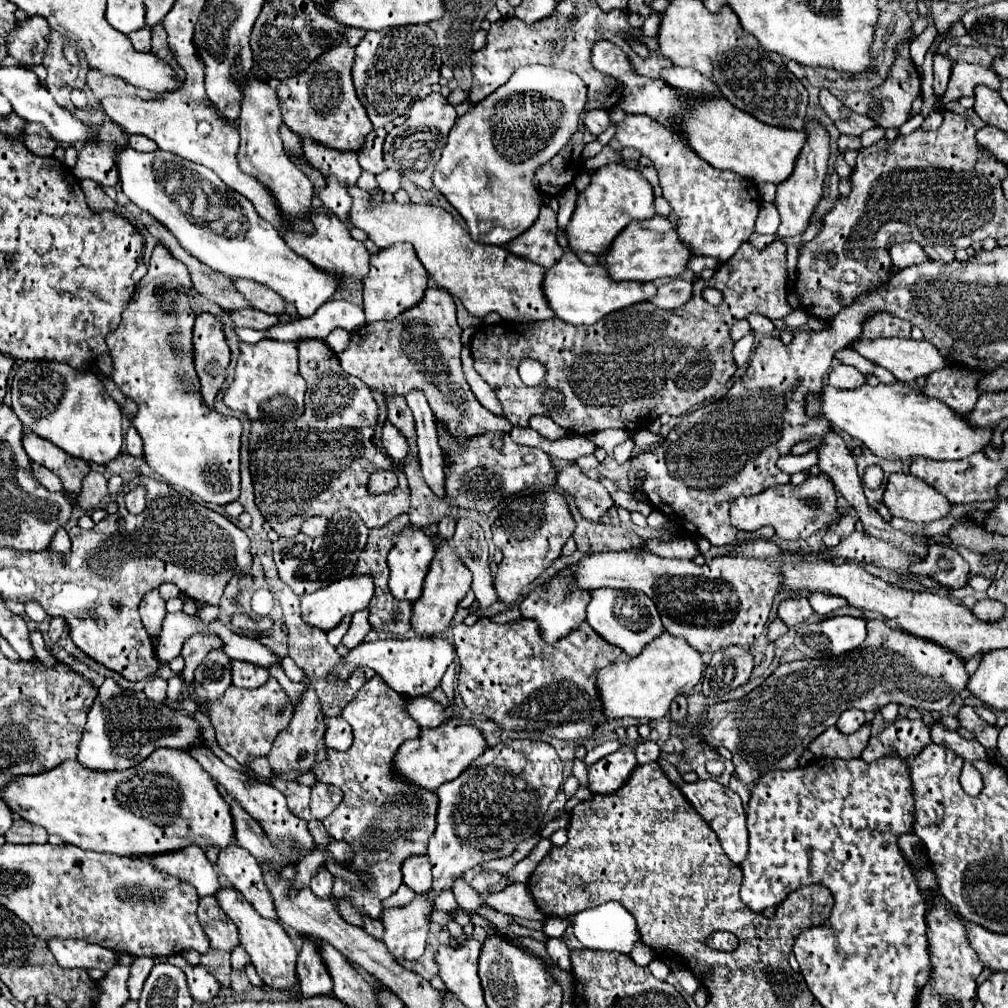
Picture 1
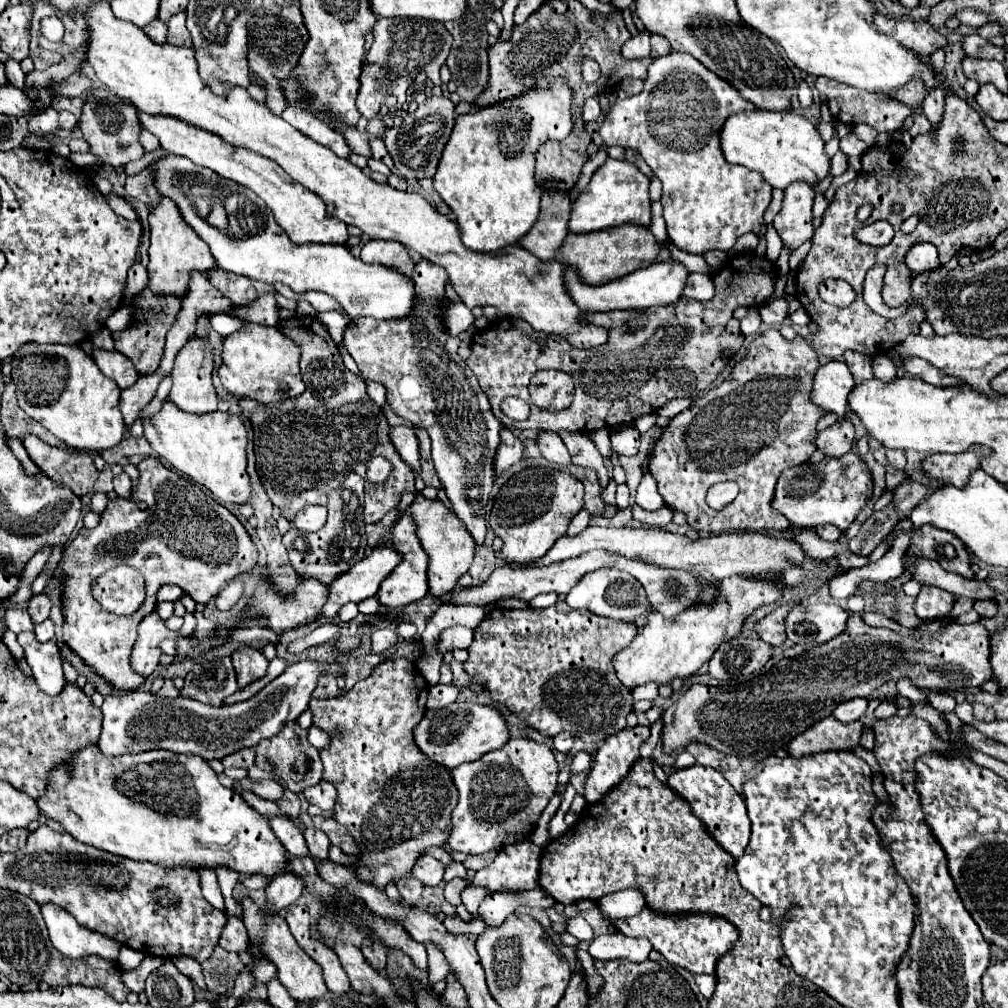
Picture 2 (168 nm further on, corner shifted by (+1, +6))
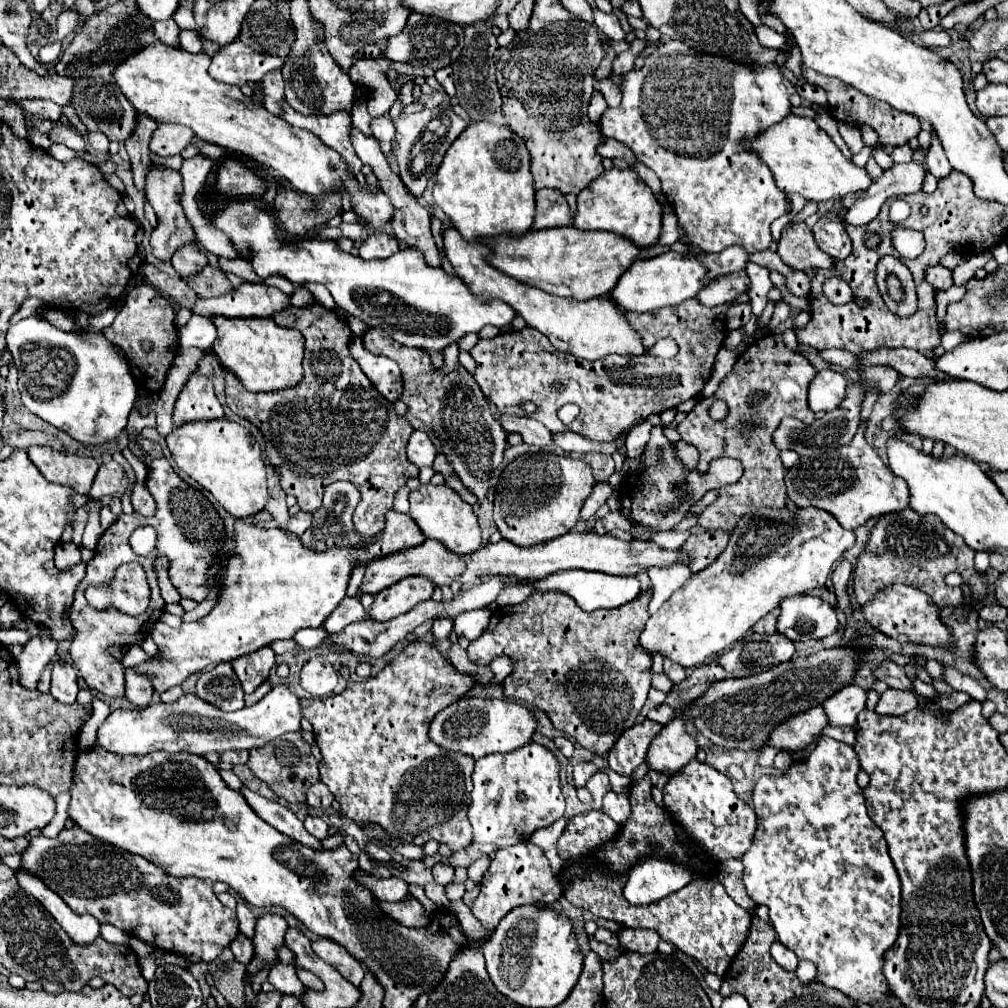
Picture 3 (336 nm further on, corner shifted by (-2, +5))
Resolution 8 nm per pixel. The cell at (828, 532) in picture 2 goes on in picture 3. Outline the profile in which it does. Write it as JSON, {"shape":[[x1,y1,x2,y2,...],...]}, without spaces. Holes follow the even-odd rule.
{"shape":[[787,508,785,510,757,510,753,514,745,514,745,518,737,520,737,526,731,532,729,544,725,552,705,570,693,574,645,624,641,632,641,644,651,654,661,654,663,658,671,658,683,668,695,668,703,664,707,658,729,648,733,642,741,640,747,630,779,606,781,598,789,594,809,592,813,588,821,588,833,568,833,564,855,544,855,532,845,530,829,512,815,508]]}

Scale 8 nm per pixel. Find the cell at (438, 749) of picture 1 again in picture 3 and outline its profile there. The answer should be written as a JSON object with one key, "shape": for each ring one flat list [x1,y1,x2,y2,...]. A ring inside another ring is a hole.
{"shape":[[461,698,459,702,441,710,429,728,431,740,447,750,463,752,471,758,481,758,495,752,513,752,531,742,537,730,533,712,517,702,497,698]]}

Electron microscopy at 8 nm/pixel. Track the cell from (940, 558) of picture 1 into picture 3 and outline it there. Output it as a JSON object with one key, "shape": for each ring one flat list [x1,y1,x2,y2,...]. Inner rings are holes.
{"shape":[[911,508,903,512,885,514,871,528,867,546,857,560,857,568,853,574,855,600,863,606,883,586,901,582,901,584,909,584,927,592,931,598,935,598,937,604,943,604,941,590,947,588,943,578,951,572,959,572,963,582,969,584,971,588,971,602,977,604,987,598,989,582,987,582,987,574,981,574,975,570,973,556,975,552,969,550,969,546,965,546,965,540,957,538,957,534,953,534,953,530,949,530,933,514,919,516]]}

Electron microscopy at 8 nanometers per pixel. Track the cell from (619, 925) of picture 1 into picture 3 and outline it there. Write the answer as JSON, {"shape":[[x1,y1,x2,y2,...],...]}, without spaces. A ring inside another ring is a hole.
{"shape":[[645,858,645,862,637,862,629,872,623,894,631,904,641,906,681,890,695,878,697,874,693,874,689,866,675,866,675,862]]}

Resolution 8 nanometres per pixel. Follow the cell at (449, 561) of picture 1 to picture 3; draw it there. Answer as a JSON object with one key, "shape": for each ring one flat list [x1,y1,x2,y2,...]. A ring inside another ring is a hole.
{"shape":[[431,482,421,484,417,490,409,492,409,502,411,502,409,516,421,526,427,538,437,538,455,554,471,554,481,548,481,528,477,524,475,510,471,508,471,504,463,502,459,494,449,486,445,484,433,486]]}

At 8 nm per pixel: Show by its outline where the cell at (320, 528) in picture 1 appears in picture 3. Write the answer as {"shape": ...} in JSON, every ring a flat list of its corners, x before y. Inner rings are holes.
{"shape":[[299,512,299,514,295,514,295,516,289,518,287,532,293,534,293,536,301,536,309,526,311,526,311,514,307,514,307,512]]}

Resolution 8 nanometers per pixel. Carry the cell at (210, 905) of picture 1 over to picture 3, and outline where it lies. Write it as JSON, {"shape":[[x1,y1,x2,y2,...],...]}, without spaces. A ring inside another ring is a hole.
{"shape":[[239,934,233,942,231,942,231,952,233,952,233,956,235,956,235,960,237,962,241,962,241,964,249,964,251,960,253,960,253,942,249,940,249,938,245,938,243,934]]}

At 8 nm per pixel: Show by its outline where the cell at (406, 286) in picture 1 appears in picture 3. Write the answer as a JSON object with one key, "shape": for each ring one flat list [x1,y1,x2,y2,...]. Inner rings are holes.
{"shape":[[375,230,369,234,369,238,359,246,359,256,365,260,377,260,377,258,389,258,399,250,399,244,395,238,387,236,385,230]]}

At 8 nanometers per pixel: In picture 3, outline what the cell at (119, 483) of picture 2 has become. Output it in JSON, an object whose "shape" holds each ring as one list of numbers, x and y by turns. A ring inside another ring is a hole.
{"shape":[[137,482,133,492,131,492,131,504,135,508,135,512,143,514,143,516,153,516,155,514,155,500,149,494,149,490,145,488,145,484]]}

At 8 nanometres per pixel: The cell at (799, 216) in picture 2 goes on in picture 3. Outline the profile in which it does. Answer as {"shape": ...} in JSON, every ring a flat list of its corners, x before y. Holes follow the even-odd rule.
{"shape":[[795,224,795,226,785,226,781,240,779,240,779,250,777,254,781,260,795,268,795,270,809,270,809,268,833,268,833,258,819,250,819,246,813,242,813,234,807,228,807,224]]}

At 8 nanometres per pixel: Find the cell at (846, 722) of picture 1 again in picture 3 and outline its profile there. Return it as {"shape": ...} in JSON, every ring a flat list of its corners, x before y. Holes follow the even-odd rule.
{"shape":[[845,686,845,690,837,690,837,694,825,700,823,712,831,726,853,726,857,714,865,708,865,700,867,692,861,686]]}

